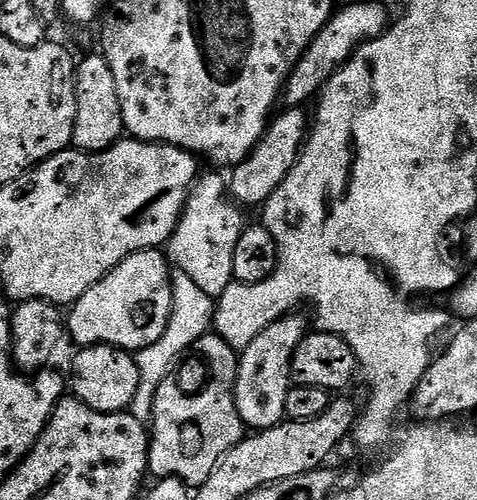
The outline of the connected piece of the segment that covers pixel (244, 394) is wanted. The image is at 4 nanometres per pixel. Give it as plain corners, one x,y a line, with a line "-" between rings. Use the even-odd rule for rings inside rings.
302,314
280,317
279,320
272,322
268,326
268,330
264,330
264,334
260,334
253,342
248,342
246,348
241,349
238,357
238,373
234,383
234,401
236,402
236,410
247,429
261,430
271,428
286,420
284,402
288,402
288,390
292,387
292,377
290,375
292,358
294,357
296,346
300,346
300,342
308,334
305,318
298,315

